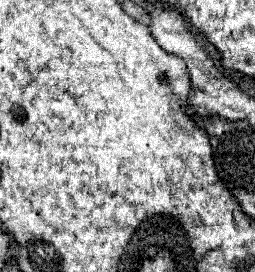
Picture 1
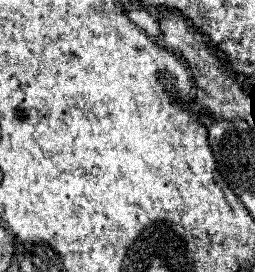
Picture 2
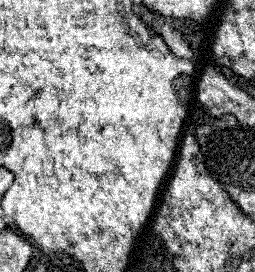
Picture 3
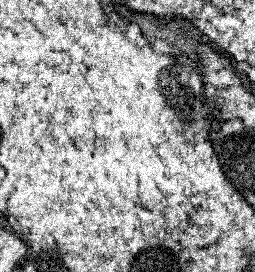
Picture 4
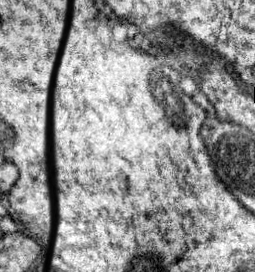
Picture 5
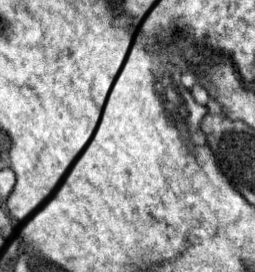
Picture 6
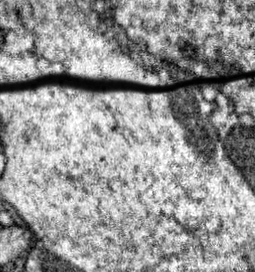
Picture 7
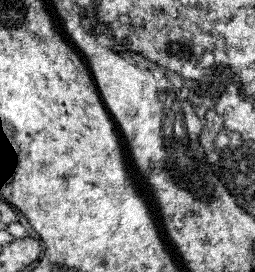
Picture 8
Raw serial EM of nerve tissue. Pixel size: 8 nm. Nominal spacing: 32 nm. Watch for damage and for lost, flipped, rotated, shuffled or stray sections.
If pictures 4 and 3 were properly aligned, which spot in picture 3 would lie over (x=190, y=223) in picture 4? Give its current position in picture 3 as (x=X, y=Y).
(x=173, y=217)

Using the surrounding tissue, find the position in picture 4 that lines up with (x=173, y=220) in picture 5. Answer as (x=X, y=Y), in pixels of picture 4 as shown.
(x=182, y=220)

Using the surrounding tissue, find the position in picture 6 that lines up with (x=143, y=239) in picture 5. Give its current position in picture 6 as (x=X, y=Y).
(x=143, y=233)

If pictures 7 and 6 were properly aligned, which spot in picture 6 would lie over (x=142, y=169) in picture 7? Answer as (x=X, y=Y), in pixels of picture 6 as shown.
(x=133, y=173)

